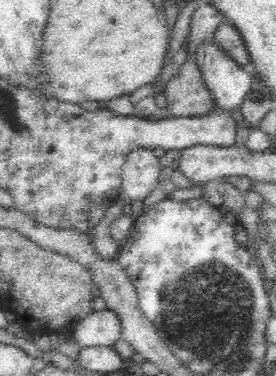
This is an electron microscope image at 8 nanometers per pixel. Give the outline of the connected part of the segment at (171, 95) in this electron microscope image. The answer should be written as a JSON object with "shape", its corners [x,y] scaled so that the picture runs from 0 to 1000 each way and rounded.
{"shape":[[[696,152],[667,162],[616,207],[598,255],[609,298],[627,309],[739,309],[783,287],[783,269]]]}

